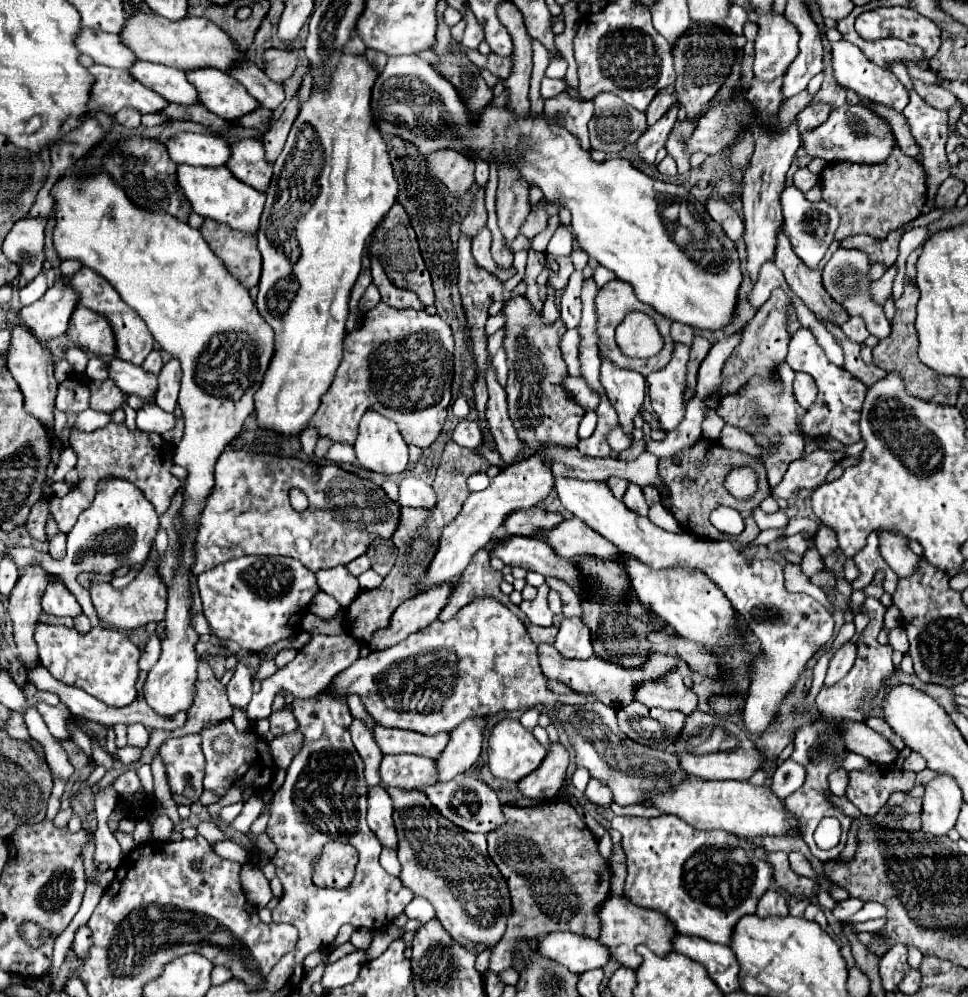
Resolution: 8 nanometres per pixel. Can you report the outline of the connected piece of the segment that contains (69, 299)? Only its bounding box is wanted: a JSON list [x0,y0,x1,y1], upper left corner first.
[16,278,78,344]

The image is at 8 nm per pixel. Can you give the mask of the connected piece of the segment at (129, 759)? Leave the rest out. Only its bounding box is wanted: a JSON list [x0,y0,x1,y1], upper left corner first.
[114,746,144,764]

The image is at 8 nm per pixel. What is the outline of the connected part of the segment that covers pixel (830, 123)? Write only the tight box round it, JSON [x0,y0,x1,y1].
[802,104,896,164]

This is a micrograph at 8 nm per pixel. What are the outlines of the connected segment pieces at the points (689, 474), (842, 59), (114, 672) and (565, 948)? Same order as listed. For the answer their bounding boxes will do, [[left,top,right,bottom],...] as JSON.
[[658,440,770,544],[832,40,908,112],[34,624,140,706],[536,932,610,972]]

